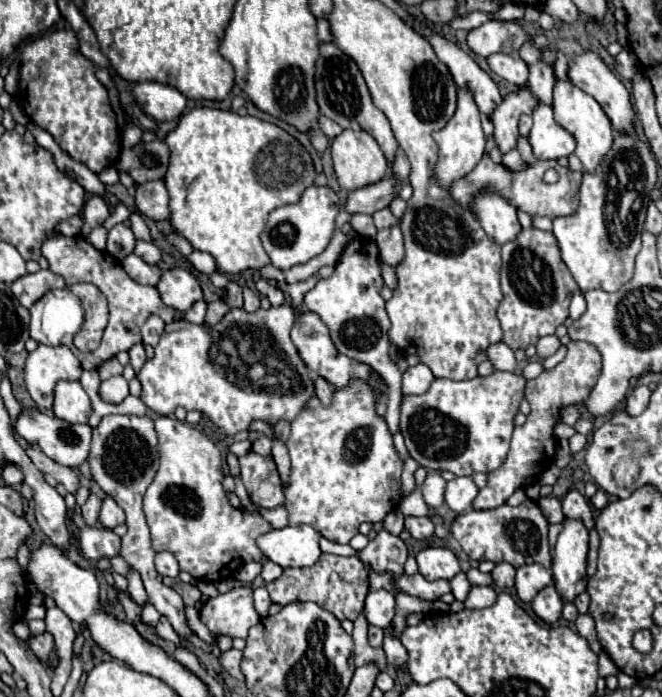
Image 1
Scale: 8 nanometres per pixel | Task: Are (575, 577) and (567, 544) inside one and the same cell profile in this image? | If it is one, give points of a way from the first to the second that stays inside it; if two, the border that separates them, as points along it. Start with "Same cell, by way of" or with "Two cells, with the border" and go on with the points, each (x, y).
Same cell, by way of (566, 561)

